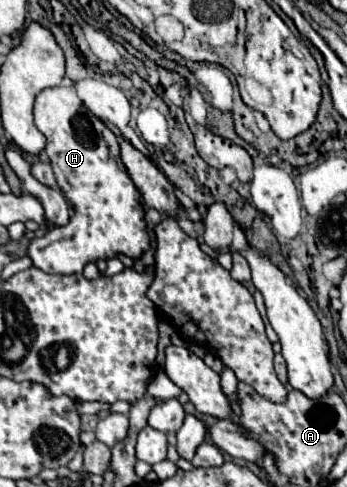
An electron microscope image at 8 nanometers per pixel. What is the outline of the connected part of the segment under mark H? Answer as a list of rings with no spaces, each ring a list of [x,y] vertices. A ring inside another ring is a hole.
[[[59,85],[43,89],[35,101],[35,125],[47,137],[45,151],[55,171],[55,179],[71,205],[75,205],[75,215],[65,227],[55,227],[45,233],[45,237],[35,237],[29,243],[27,257],[33,261],[33,267],[51,275],[71,275],[81,273],[85,263],[107,259],[117,253],[125,253],[133,259],[141,257],[141,253],[149,249],[149,237],[145,233],[145,221],[141,211],[141,195],[129,179],[123,161],[119,159],[117,137],[89,109],[83,109],[83,101],[79,99],[75,87]]]

